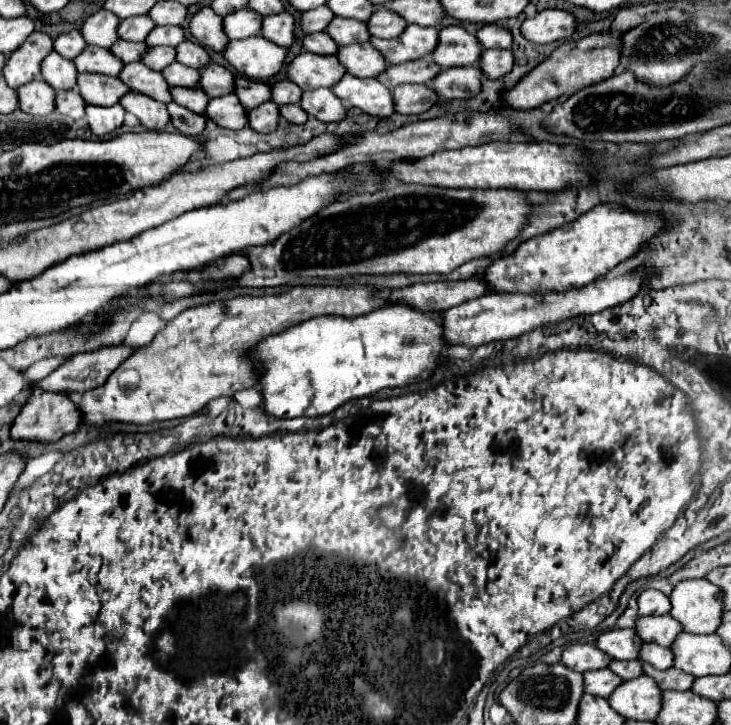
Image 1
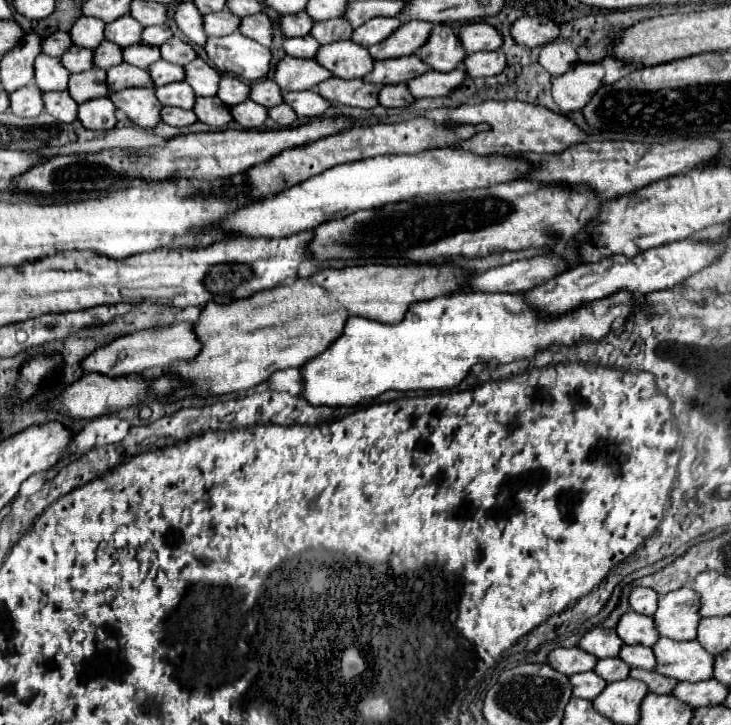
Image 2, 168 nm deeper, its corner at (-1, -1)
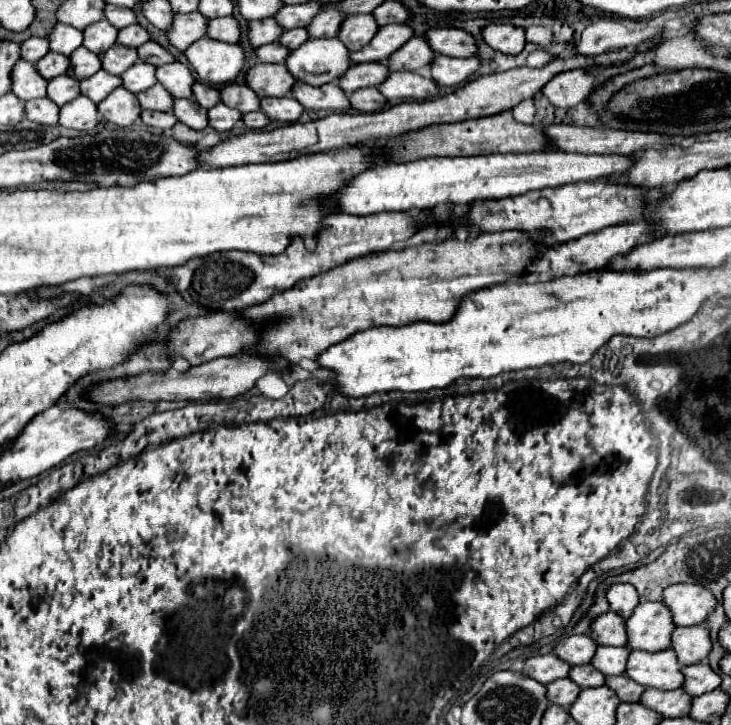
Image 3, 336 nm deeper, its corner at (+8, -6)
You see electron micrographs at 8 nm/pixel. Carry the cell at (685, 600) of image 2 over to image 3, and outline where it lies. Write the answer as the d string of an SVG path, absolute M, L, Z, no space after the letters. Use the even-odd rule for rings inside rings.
M640 603L634 611L634 615L626 621L628 627L628 647L630 649L644 649L644 651L664 651L672 647L672 629L676 629L676 623L672 621L672 611L660 603Z

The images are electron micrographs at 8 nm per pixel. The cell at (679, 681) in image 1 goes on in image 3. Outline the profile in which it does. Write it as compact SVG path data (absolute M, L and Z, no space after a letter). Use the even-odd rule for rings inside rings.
M628 675L608 677L608 679L606 679L606 685L608 685L610 689L614 689L622 701L638 701L638 699L642 697L642 693L646 691L644 685L636 683L636 681L630 679Z

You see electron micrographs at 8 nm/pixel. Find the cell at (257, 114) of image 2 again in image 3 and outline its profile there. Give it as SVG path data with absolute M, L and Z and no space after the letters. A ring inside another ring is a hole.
M218 103L212 109L208 109L208 119L210 119L210 127L214 127L216 131L230 131L242 119L242 115L240 111L224 103Z

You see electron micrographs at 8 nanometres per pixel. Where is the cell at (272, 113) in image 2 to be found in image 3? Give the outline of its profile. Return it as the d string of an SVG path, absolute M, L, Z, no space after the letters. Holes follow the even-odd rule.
M262 111L246 113L246 115L242 117L242 121L244 121L244 123L246 123L246 127L250 127L250 129L264 129L264 127L270 123L270 119L268 119Z

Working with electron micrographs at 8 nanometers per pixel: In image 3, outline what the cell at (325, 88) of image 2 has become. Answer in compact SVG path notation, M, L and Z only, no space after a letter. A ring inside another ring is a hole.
M296 83L290 91L296 101L300 101L306 109L332 109L332 111L348 111L350 109L350 99L348 95L336 85L328 83L322 87L312 87L304 83Z

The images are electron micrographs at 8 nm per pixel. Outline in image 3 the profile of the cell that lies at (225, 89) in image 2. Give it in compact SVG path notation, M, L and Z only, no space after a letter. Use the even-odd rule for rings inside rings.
M196 81L194 87L192 87L192 91L194 91L194 99L196 99L202 107L206 107L206 109L210 109L210 107L216 105L216 103L220 103L220 91L218 91L218 87L214 87L214 85Z

